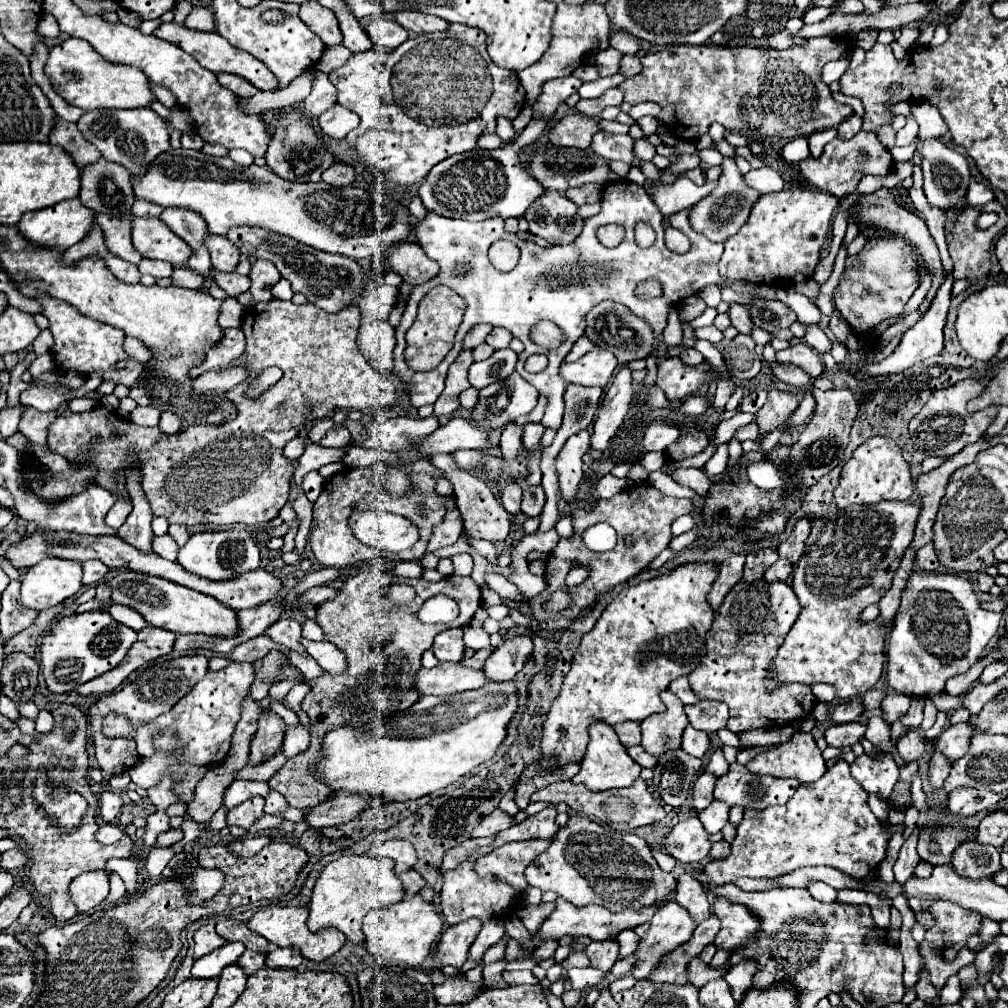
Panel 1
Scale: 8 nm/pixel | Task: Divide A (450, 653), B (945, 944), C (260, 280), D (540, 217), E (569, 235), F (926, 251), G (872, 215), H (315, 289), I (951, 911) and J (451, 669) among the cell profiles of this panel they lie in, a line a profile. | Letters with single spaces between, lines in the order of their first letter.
A
B I
C
D E
F G
H
J

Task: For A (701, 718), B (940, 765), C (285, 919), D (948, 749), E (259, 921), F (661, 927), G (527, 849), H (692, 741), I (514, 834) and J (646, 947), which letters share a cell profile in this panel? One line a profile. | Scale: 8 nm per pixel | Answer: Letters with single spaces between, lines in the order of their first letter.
A
B
C E
D
F J
G
H
I

